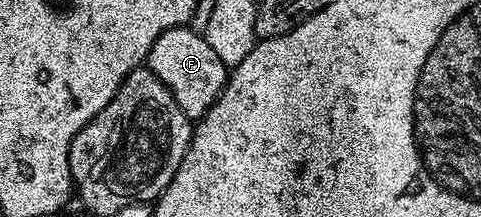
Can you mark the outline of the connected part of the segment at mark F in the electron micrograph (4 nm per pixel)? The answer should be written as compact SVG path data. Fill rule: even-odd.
M192 26L172 27L157 38L149 50L148 70L172 93L179 109L191 121L201 119L221 95L227 78L227 68L219 61L215 49L207 45L204 34L192 31Z

